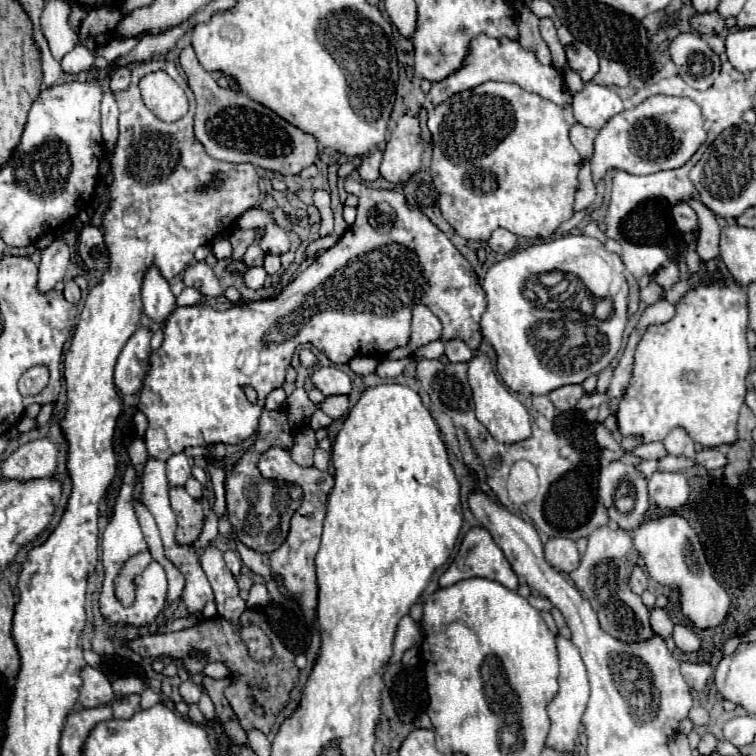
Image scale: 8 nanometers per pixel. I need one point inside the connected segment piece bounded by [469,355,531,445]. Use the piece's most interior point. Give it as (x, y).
(507, 419)

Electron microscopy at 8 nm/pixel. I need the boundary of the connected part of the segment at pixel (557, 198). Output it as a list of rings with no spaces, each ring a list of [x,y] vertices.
[[[489,81],[483,83],[479,87],[473,87],[469,91],[457,93],[453,97],[449,97],[447,101],[443,101],[441,105],[437,105],[431,113],[429,113],[429,121],[427,121],[431,133],[433,133],[433,161],[431,161],[431,175],[435,181],[435,187],[439,191],[439,209],[443,213],[443,217],[447,219],[447,223],[465,239],[473,239],[473,241],[487,241],[489,235],[497,229],[497,227],[505,227],[511,233],[515,233],[517,237],[549,237],[555,233],[555,229],[573,217],[573,205],[575,205],[575,191],[577,191],[577,173],[581,169],[581,155],[579,151],[573,147],[573,143],[569,141],[569,125],[563,119],[563,111],[559,105],[523,91],[519,85],[515,83],[497,83],[497,81]]]

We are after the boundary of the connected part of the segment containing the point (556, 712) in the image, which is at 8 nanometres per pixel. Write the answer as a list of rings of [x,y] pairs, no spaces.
[[[557,637],[557,651],[559,651],[559,693],[547,707],[549,719],[551,719],[551,729],[549,729],[545,745],[555,749],[555,751],[561,751],[561,753],[571,753],[575,749],[575,745],[577,745],[581,715],[583,715],[583,711],[587,707],[589,681],[587,681],[585,665],[583,665],[583,661],[579,657],[579,651],[569,639]]]

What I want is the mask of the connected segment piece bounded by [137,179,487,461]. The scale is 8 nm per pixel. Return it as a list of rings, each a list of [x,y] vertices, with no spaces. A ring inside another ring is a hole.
[[[347,179],[345,189],[359,199],[357,219],[335,243],[335,247],[317,255],[317,259],[297,275],[295,281],[283,287],[279,297],[269,301],[255,301],[235,305],[225,311],[215,311],[203,305],[177,307],[167,325],[161,347],[149,353],[145,365],[147,373],[141,387],[141,399],[137,409],[147,417],[145,445],[149,459],[167,461],[171,455],[181,453],[185,447],[225,443],[237,445],[249,439],[265,405],[265,397],[275,387],[285,383],[285,371],[291,363],[295,347],[301,343],[313,343],[335,365],[349,363],[359,355],[385,355],[397,347],[409,343],[411,335],[411,309],[415,303],[427,305],[443,323],[443,341],[461,337],[473,351],[479,349],[483,335],[479,321],[487,309],[485,291],[479,285],[479,277],[469,261],[457,251],[457,247],[445,237],[445,233],[429,221],[419,209],[407,205],[403,193],[369,189],[363,183]],[[383,205],[391,207],[391,229],[383,231],[383,219],[379,227],[369,221],[373,211],[381,211]],[[243,385],[251,385],[257,391],[257,403],[249,403],[243,393]]]

